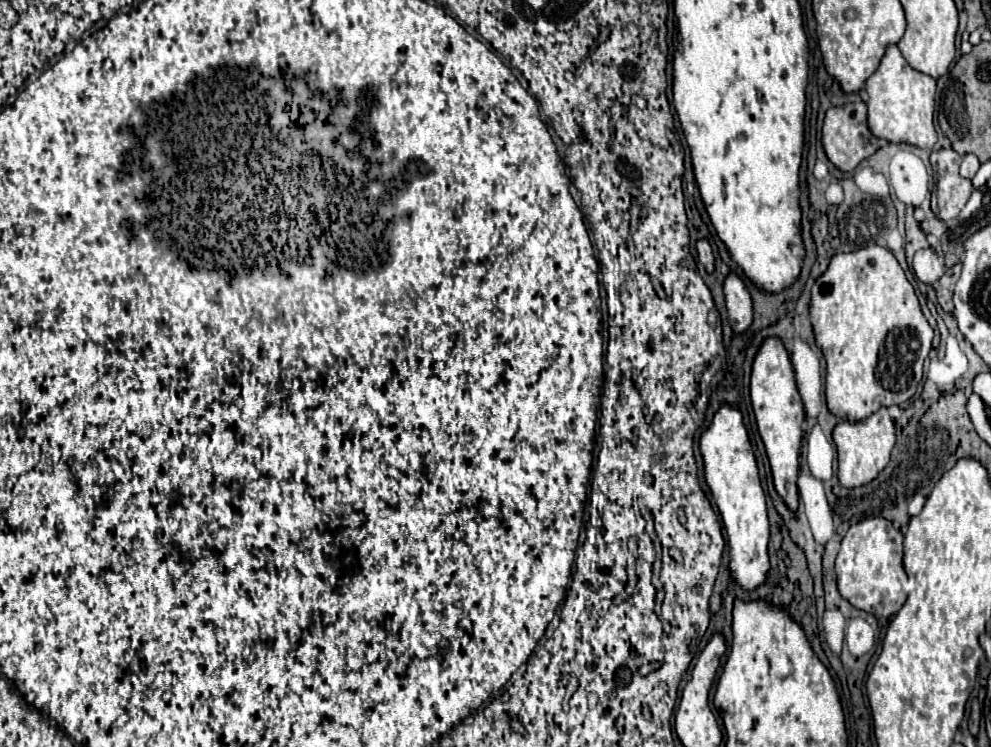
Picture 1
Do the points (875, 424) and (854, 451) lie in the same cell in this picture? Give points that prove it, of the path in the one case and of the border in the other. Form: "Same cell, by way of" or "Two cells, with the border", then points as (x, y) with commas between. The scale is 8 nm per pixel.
Same cell, by way of (860, 437)

